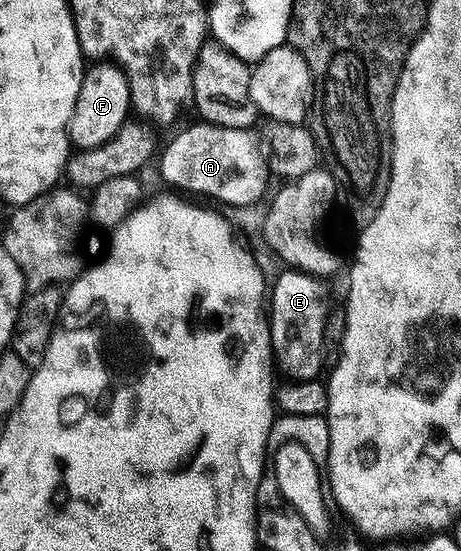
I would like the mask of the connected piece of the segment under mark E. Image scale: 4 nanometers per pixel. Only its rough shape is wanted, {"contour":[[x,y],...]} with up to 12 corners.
{"contour":[[286,269],[269,296],[272,353],[293,382],[323,364],[324,279]]}

